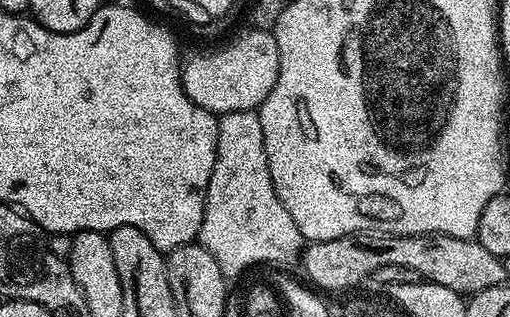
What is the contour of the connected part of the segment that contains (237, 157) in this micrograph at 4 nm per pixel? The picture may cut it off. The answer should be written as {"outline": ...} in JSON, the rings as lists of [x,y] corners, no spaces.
{"outline":[[[240,104],[239,106],[228,106],[221,111],[222,127],[218,133],[218,147],[216,148],[216,160],[212,168],[212,176],[208,180],[208,188],[206,189],[206,207],[204,208],[204,216],[202,217],[202,226],[198,229],[197,241],[200,245],[210,253],[216,260],[216,264],[220,264],[220,272],[224,272],[224,276],[228,280],[234,280],[237,274],[245,272],[249,266],[258,266],[261,262],[286,262],[289,258],[296,259],[303,253],[304,239],[300,228],[296,224],[296,220],[292,220],[292,216],[288,212],[288,208],[284,208],[284,204],[280,200],[280,196],[276,192],[276,188],[272,184],[272,176],[268,168],[268,156],[264,148],[264,120],[262,119],[262,111],[257,105],[249,106],[248,104]]]}

